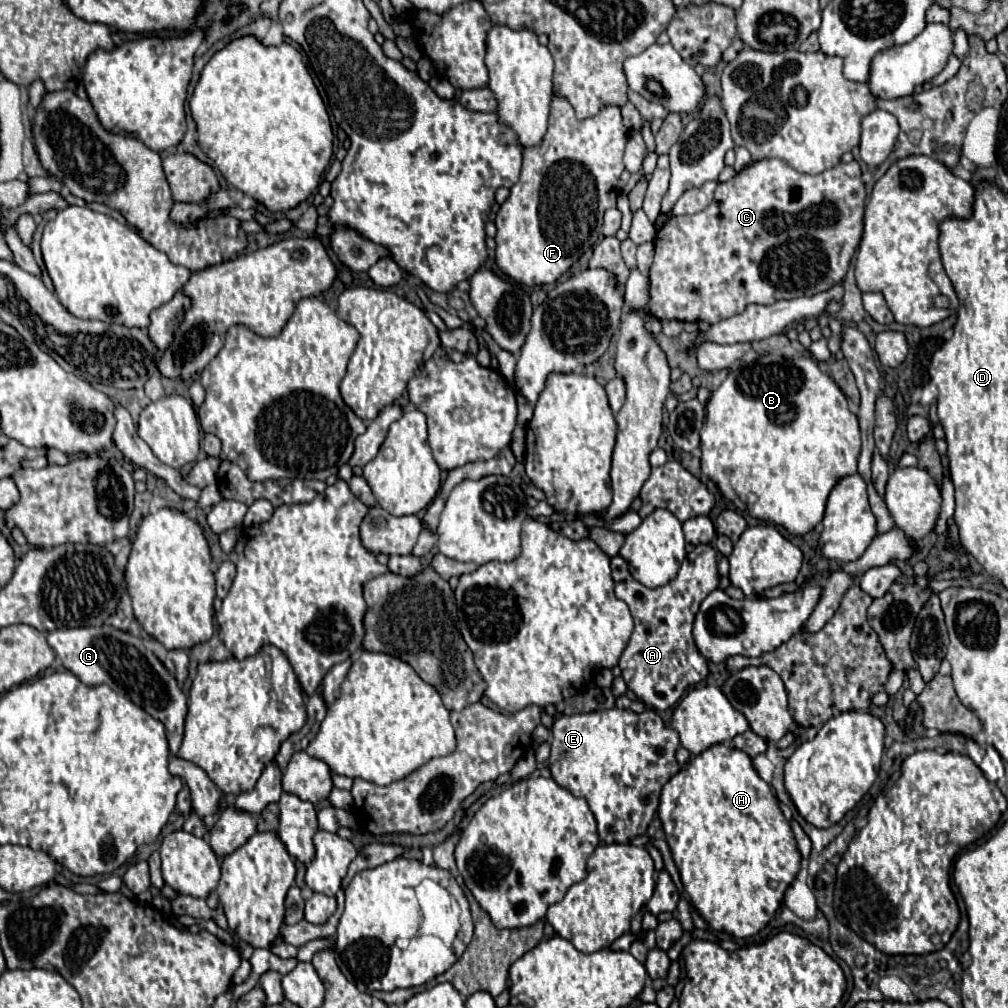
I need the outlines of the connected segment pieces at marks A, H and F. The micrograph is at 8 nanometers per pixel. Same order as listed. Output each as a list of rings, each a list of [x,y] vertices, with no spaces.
[[[697,545],[683,561],[677,577],[657,589],[635,581],[621,555],[611,559],[611,571],[615,595],[629,605],[635,621],[633,635],[619,659],[623,679],[647,707],[669,709],[691,685],[707,677],[707,659],[695,647],[691,629],[701,601],[719,585],[717,553],[711,545]]]
[[[723,743],[711,745],[703,753],[693,755],[663,787],[657,813],[683,887],[699,915],[713,929],[727,931],[733,937],[751,937],[759,933],[781,907],[783,893],[799,871],[801,855],[793,831],[777,805],[773,789],[755,773],[751,757],[745,751],[731,749]]]
[[[553,97],[549,113],[549,131],[541,145],[525,147],[523,169],[519,181],[511,187],[507,201],[501,205],[495,225],[497,225],[497,249],[495,261],[503,273],[523,285],[545,285],[555,283],[587,249],[591,249],[601,235],[603,213],[615,207],[617,181],[625,171],[623,151],[629,141],[629,129],[623,125],[621,109],[617,105],[603,107],[595,117],[577,119],[571,103],[565,97]]]

